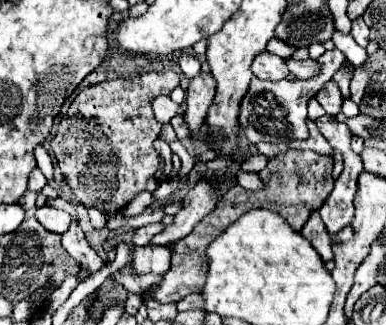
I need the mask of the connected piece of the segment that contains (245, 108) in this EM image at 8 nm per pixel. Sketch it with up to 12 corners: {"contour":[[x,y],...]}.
{"contour":[[326,51],[312,79],[252,79],[240,105],[250,143],[306,139],[306,107],[344,63]]}

